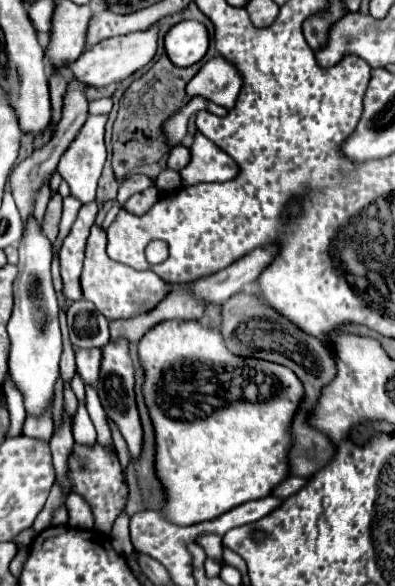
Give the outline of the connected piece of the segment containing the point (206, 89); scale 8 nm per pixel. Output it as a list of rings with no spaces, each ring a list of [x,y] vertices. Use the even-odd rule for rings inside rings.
[[[215,56],[207,60],[197,76],[187,84],[187,94],[203,96],[219,106],[225,106],[227,110],[233,108],[235,98],[241,90],[241,74],[233,64],[223,60],[221,56]]]

